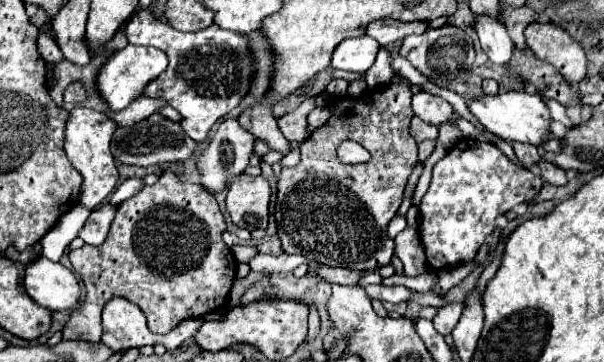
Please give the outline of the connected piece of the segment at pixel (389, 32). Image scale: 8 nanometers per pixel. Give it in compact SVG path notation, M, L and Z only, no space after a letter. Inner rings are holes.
M379 19L367 27L367 35L377 39L379 45L401 43L407 35L421 35L429 29L429 21L393 21L393 19Z

